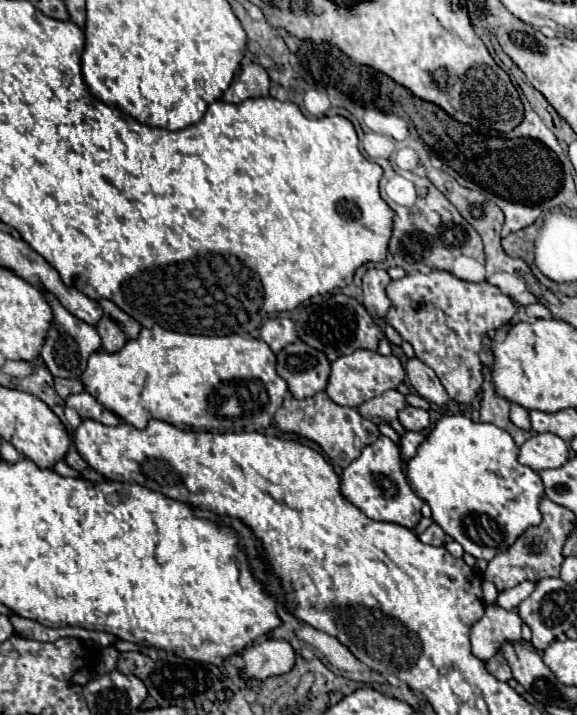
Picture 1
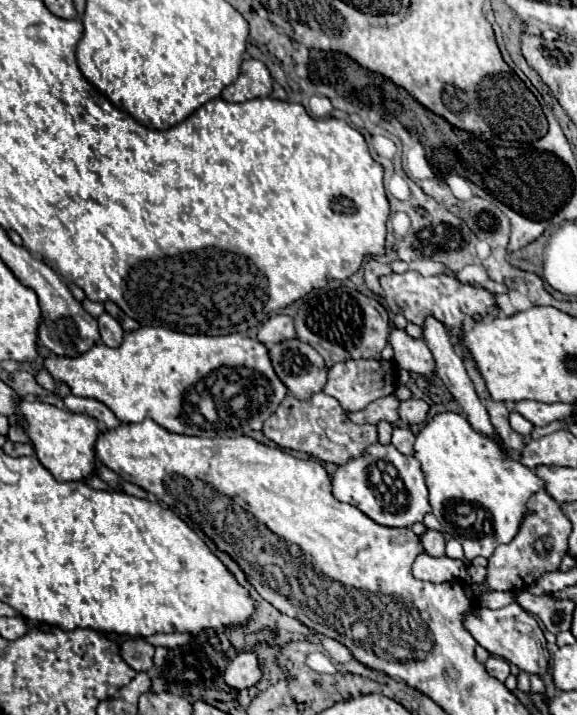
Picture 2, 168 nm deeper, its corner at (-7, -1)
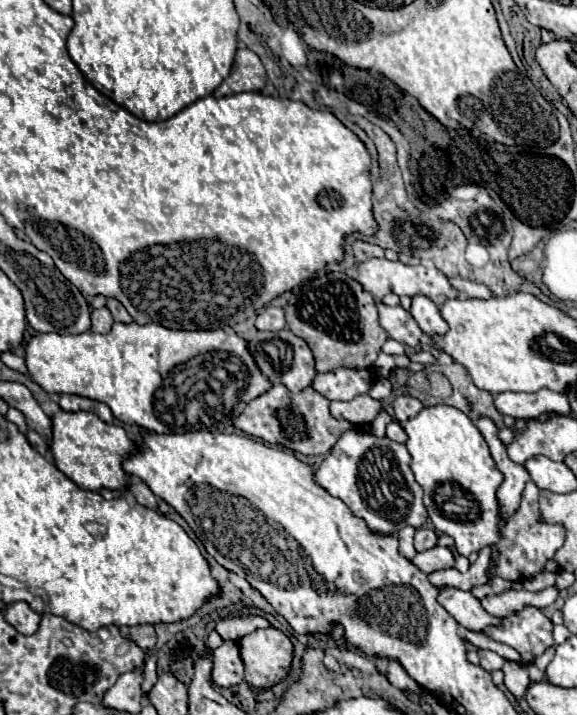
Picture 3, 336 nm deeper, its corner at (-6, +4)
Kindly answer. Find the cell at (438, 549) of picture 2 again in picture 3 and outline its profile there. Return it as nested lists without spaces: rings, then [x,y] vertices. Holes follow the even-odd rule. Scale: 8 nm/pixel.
[[[418,529],[416,531],[416,535],[414,535],[414,547],[416,547],[416,551],[420,553],[420,551],[426,551],[426,549],[432,549],[434,545],[436,545],[436,533],[432,531],[432,529]]]

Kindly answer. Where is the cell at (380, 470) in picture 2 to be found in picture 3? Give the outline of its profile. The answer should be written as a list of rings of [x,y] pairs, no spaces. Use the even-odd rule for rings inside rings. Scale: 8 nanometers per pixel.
[[[346,431],[320,463],[314,479],[332,497],[342,499],[352,515],[360,517],[376,535],[396,535],[406,525],[418,529],[428,519],[422,503],[422,487],[416,483],[410,469],[408,449],[388,437]]]

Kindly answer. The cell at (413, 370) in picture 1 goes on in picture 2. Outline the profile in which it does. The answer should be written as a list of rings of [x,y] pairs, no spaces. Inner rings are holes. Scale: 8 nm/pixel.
[[[393,328],[391,330],[391,346],[395,350],[395,364],[403,370],[421,374],[429,384],[433,382],[435,376],[435,360],[431,350],[427,348],[427,344],[423,340],[413,340],[409,338],[403,330]]]

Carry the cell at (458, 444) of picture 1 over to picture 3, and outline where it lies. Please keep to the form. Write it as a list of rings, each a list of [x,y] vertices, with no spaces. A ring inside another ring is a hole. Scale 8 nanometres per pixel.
[[[432,405],[424,407],[416,417],[408,419],[404,425],[404,431],[408,435],[406,447],[412,455],[412,473],[416,481],[424,489],[424,505],[428,511],[428,517],[436,531],[446,533],[454,539],[454,547],[460,555],[468,557],[474,551],[480,551],[488,545],[498,543],[500,539],[500,511],[496,501],[496,489],[502,483],[502,475],[488,451],[488,443],[480,435],[478,427],[470,421],[468,415],[464,415],[460,409],[450,405]]]

